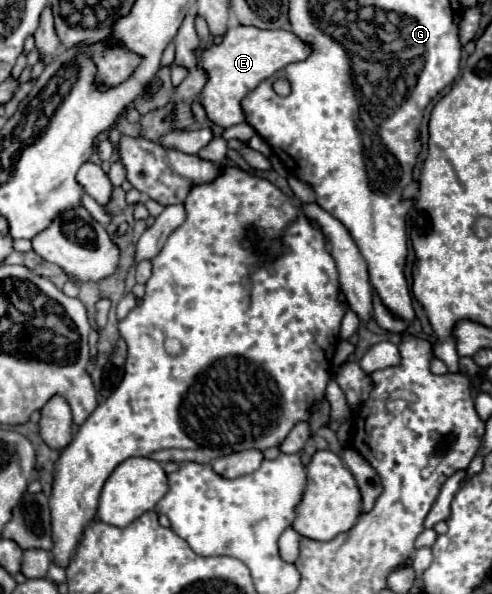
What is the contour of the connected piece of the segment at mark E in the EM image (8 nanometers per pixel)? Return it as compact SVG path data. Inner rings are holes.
M233 27L227 29L223 41L203 53L203 69L209 73L207 87L203 89L201 103L209 115L209 119L221 127L233 127L245 121L245 113L241 109L243 97L253 91L261 81L269 79L279 69L287 67L295 61L305 61L311 55L313 47L301 41L293 31L275 29L263 31L257 27Z

